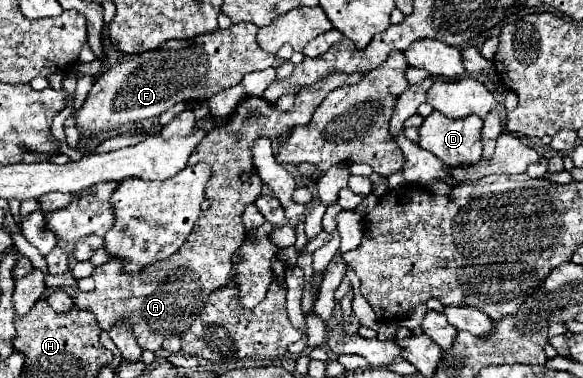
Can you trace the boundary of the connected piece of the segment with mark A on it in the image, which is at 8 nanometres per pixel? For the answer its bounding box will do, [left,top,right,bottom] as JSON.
[81,71,363,351]

